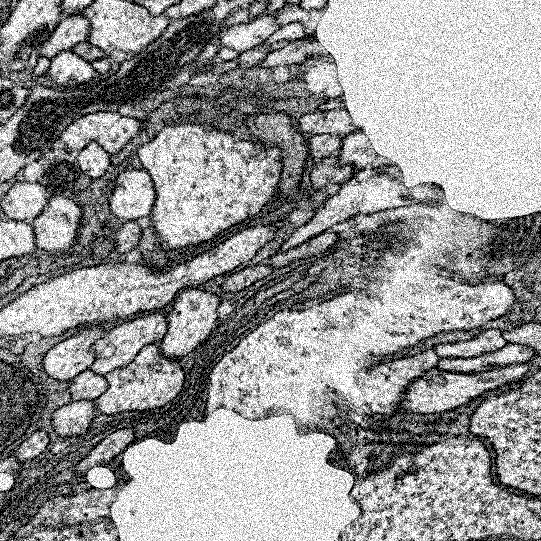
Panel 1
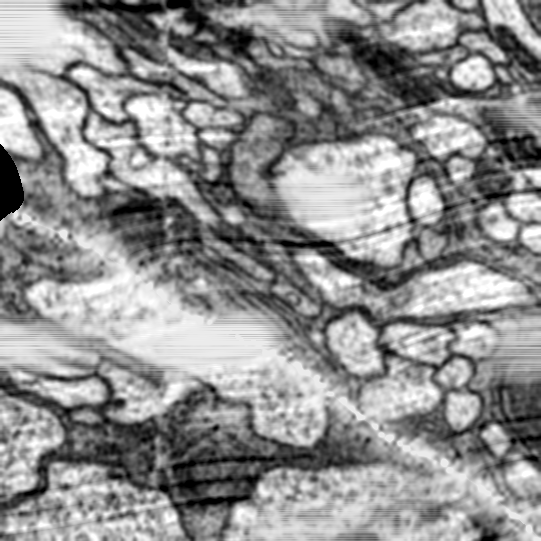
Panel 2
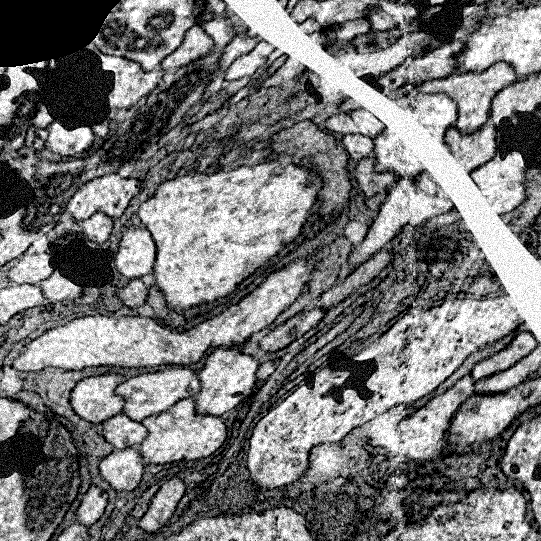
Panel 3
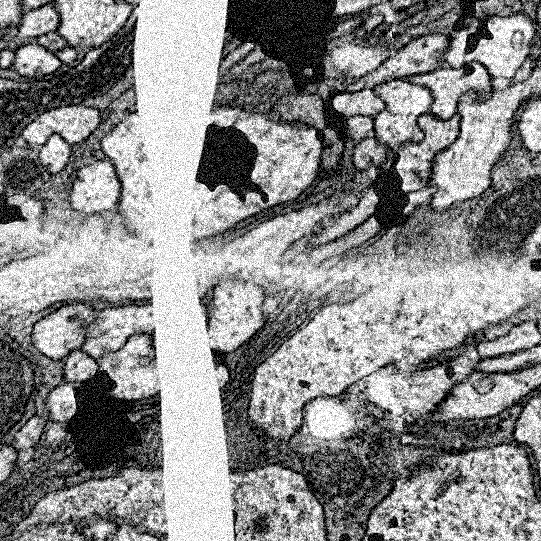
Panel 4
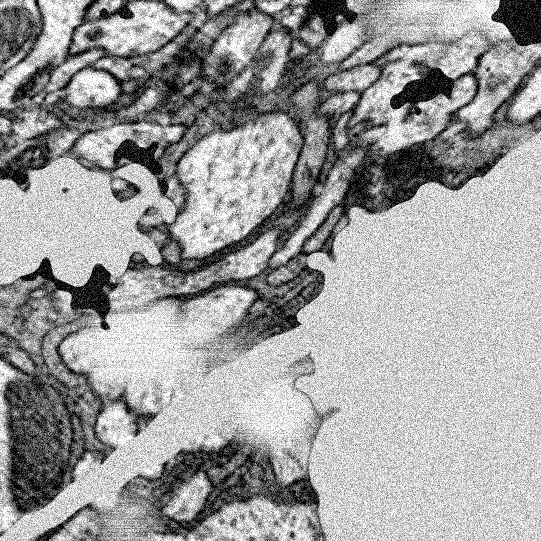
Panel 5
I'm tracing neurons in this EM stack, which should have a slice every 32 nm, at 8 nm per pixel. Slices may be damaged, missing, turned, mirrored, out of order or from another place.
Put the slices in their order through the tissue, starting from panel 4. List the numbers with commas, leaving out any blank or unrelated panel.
4, 1, 3, 2, 5

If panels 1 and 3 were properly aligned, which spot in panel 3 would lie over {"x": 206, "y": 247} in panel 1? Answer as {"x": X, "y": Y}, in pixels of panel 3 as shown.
{"x": 228, "y": 300}

